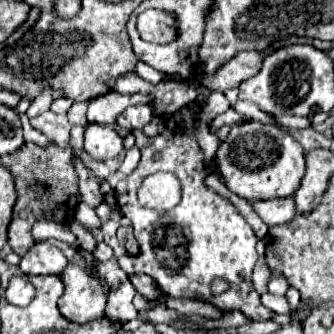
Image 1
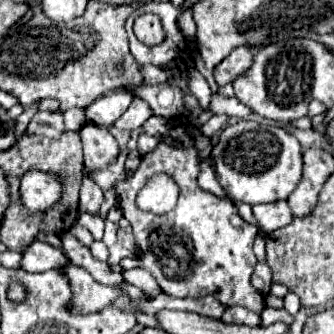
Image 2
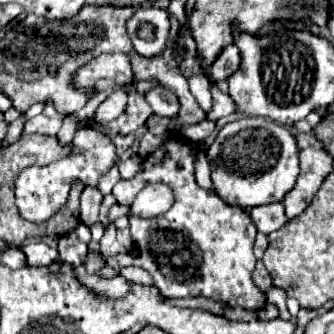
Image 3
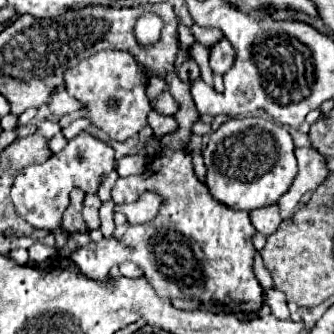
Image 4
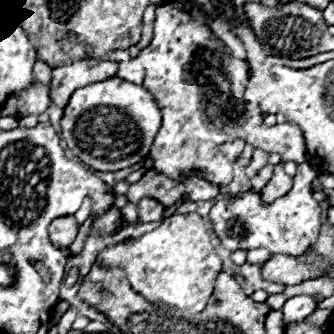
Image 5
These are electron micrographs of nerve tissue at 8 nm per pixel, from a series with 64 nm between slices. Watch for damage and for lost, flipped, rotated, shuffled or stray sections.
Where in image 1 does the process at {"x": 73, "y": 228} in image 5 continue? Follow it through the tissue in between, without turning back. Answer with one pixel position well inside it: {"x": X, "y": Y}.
{"x": 245, "y": 64}

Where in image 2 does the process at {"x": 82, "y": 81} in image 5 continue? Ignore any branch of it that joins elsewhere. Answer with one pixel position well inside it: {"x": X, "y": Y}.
{"x": 318, "y": 165}

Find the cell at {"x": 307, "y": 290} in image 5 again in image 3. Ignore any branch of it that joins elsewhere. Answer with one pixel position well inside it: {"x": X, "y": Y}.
{"x": 14, "y": 133}

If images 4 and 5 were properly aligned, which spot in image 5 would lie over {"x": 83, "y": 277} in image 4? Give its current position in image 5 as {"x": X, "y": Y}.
{"x": 309, "y": 134}

